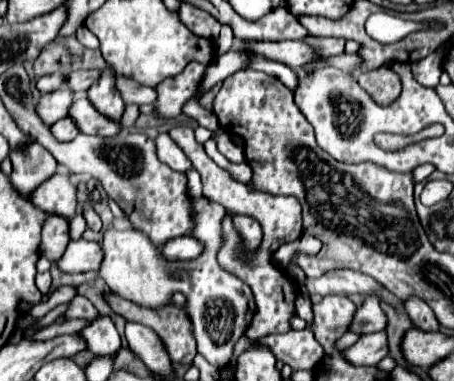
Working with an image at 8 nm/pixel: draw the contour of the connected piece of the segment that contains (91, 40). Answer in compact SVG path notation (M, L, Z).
M81 25L79 29L77 29L77 39L79 39L79 43L81 45L85 45L85 47L89 47L89 49L97 49L99 47L99 39L85 27L85 25Z

